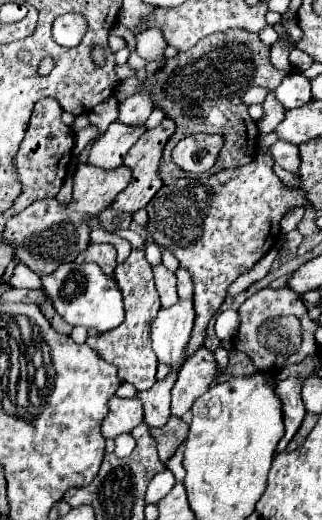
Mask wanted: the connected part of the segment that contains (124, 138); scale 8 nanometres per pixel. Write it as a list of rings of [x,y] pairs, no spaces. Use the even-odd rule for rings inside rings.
[[[112,122],[106,134],[92,144],[88,164],[104,170],[114,170],[122,166],[126,152],[132,148],[132,144],[140,138],[142,132],[144,126],[132,128],[132,126],[122,126],[120,122]]]

